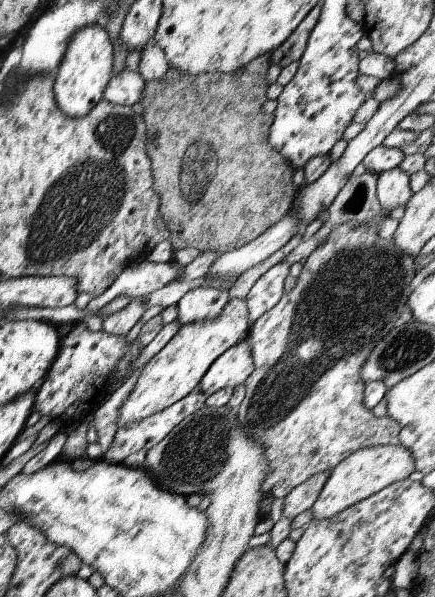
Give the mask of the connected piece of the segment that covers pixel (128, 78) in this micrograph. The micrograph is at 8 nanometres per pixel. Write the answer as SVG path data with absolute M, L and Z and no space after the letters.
M125 67L109 78L104 98L114 104L132 106L134 103L141 102L145 84L146 81L139 71Z

